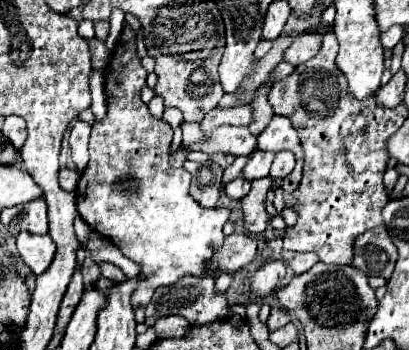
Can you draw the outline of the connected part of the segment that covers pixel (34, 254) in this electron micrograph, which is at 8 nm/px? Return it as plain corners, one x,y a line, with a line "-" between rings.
21,232
17,238
17,250
23,258
23,262
31,268
33,274
43,274
49,264
53,262
53,256
55,256
55,242
51,240
49,234
45,236
39,236
39,234
31,234
31,232

